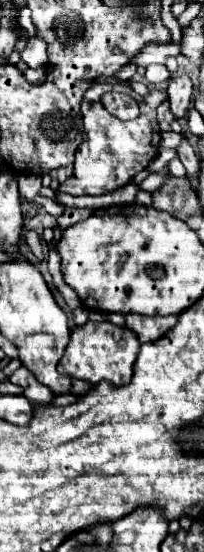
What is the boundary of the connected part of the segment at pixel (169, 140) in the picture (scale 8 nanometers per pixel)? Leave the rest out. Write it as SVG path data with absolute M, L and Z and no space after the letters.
M172 129L168 131L162 131L162 147L170 147L170 149L176 149L178 143L184 139L184 133L174 133Z

